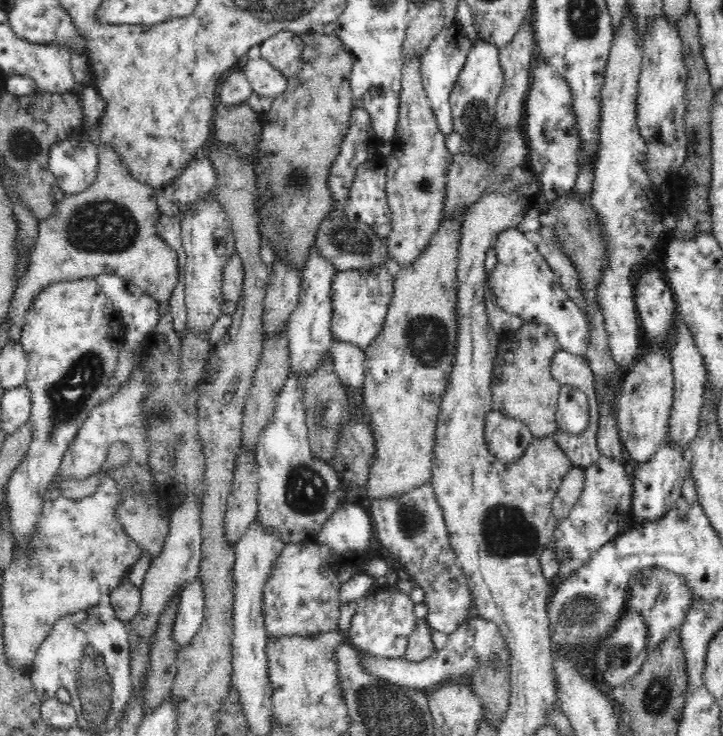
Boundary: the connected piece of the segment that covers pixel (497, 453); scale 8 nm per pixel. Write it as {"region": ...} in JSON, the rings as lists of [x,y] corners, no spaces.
{"region":[[[496,410],[486,414],[484,437],[489,451],[501,463],[516,463],[534,440],[521,421]]]}

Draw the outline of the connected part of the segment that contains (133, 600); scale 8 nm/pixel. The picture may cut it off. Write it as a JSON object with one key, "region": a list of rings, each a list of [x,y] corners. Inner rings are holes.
{"region":[[[126,576],[112,590],[108,599],[115,610],[116,616],[129,624],[141,607],[141,588],[135,586]]]}

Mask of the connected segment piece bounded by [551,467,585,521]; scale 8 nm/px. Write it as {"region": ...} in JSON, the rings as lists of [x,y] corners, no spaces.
{"region":[[[574,467],[566,474],[552,501],[552,514],[558,519],[566,518],[574,503],[581,497],[584,488],[584,468]]]}

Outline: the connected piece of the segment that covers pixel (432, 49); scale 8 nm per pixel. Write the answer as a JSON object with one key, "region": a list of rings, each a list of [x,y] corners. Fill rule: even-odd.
{"region":[[[456,22],[456,24],[445,26],[440,30],[420,59],[423,87],[426,96],[430,99],[430,106],[438,121],[439,129],[444,136],[448,136],[454,131],[449,96],[456,84],[458,76],[460,76],[462,70],[464,70],[464,66],[466,66],[466,60],[468,60],[468,53],[472,45],[473,43],[468,39],[466,32],[462,29],[462,25]]]}

